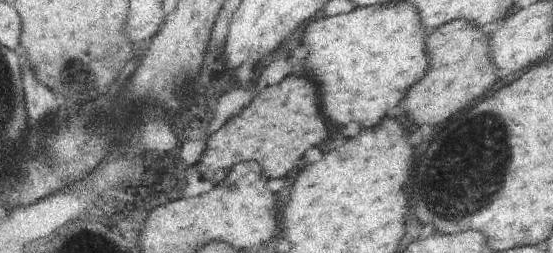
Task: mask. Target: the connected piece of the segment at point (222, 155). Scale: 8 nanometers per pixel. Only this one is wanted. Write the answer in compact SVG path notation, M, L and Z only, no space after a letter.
M289 77L279 85L263 89L263 93L259 93L241 115L233 117L211 134L207 140L207 151L197 169L201 173L205 169L205 179L221 183L233 165L241 161L257 161L269 179L281 179L297 171L305 151L321 145L327 137L329 131L321 117L315 85L305 77Z

